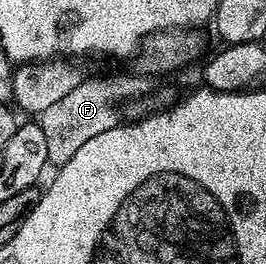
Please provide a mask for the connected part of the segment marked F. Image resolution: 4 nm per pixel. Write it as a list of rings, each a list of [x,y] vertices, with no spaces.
[[[133,73],[85,77],[67,96],[53,103],[39,115],[38,123],[44,130],[47,141],[48,161],[53,167],[57,168],[67,163],[81,145],[88,144],[93,137],[111,131],[121,123],[120,110],[113,98],[125,94],[129,101],[141,101],[155,95],[164,84],[161,75]]]

